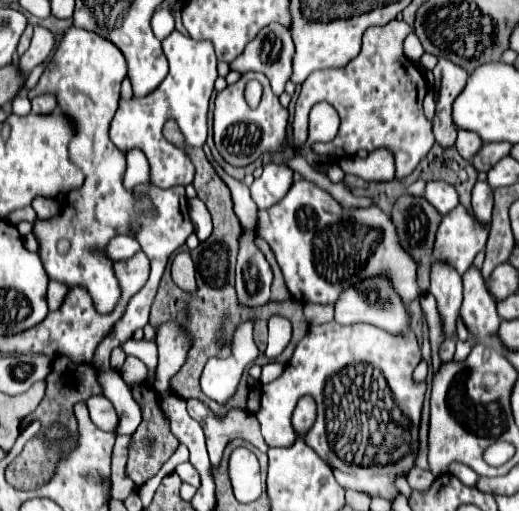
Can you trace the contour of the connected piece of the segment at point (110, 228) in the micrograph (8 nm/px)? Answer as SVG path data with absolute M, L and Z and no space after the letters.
M70 28L62 42L58 44L52 62L40 76L40 82L28 90L28 98L36 98L42 94L52 94L56 96L58 108L62 114L72 122L74 126L74 138L70 142L70 162L78 166L84 172L84 184L76 190L72 190L66 196L66 202L62 204L62 210L58 216L52 216L48 220L34 220L34 236L40 242L40 258L44 262L44 268L50 276L50 280L56 280L60 284L66 284L68 288L86 288L88 294L92 296L94 308L98 314L110 314L118 300L120 300L120 284L114 274L114 262L106 254L106 246L110 244L112 238L116 236L132 236L132 226L138 224L140 216L152 214L154 204L150 202L148 196L136 198L134 190L124 188L124 172L126 172L126 154L122 150L116 150L108 138L108 126L112 120L112 114L118 110L118 100L120 100L120 84L127 75L127 64L122 56L122 52L112 46L106 38L100 38L98 34L80 30L80 28Z

